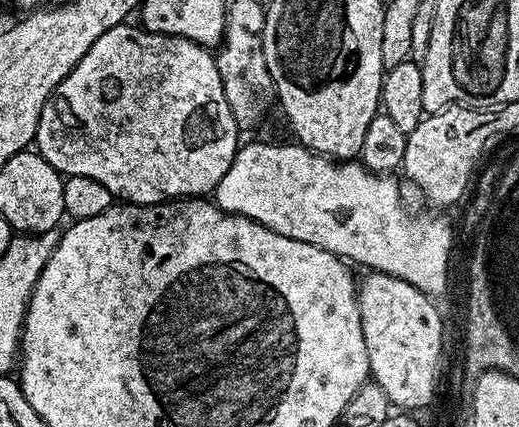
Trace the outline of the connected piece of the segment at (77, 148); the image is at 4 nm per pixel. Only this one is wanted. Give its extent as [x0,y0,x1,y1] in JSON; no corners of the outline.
[35,22,241,204]

